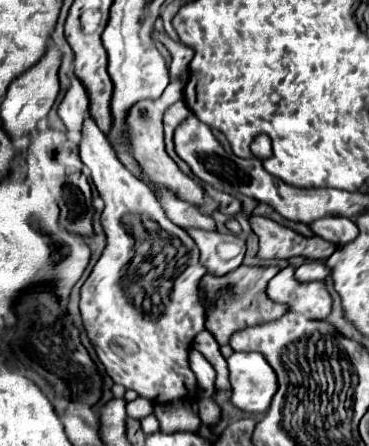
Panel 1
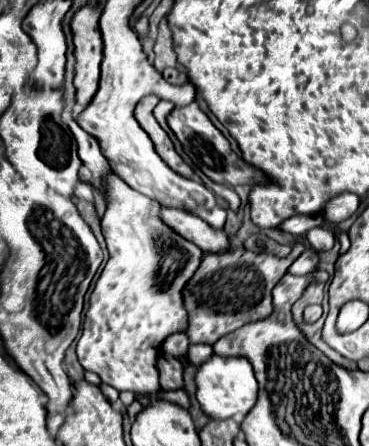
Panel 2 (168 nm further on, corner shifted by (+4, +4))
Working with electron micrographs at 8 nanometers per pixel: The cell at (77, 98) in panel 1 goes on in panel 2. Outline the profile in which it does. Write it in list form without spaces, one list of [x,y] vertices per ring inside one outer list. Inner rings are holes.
[[[72,117],[68,121],[68,127],[70,131],[76,135],[76,143],[78,143],[78,155],[80,159],[84,161],[84,165],[92,171],[92,183],[102,189],[102,177],[108,173],[110,165],[106,161],[106,157],[102,155],[96,139],[88,133],[84,133],[84,129],[78,125],[78,121]]]

